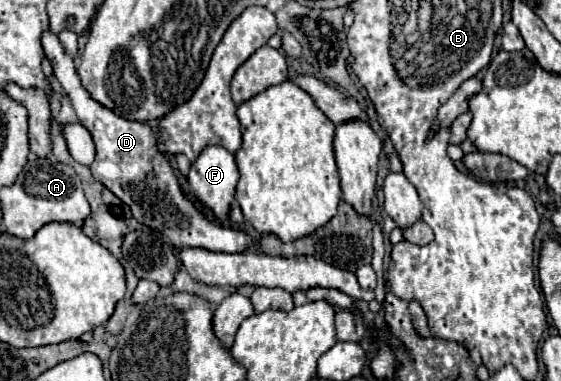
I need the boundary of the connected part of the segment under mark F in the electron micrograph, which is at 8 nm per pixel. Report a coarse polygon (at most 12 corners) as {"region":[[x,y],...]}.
{"region":[[204,147],[190,167],[192,193],[226,219],[238,183],[234,155]]}

